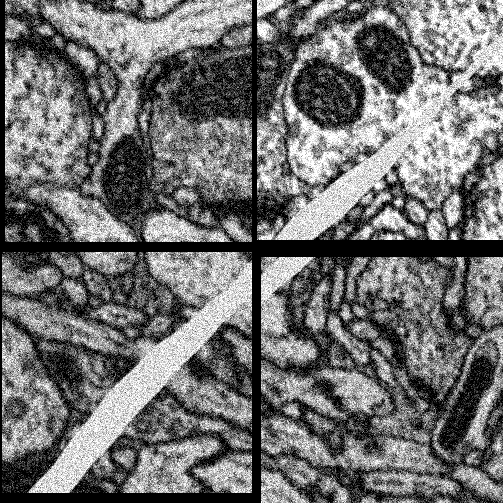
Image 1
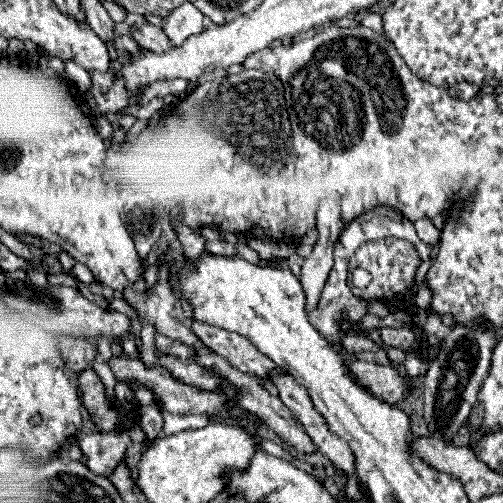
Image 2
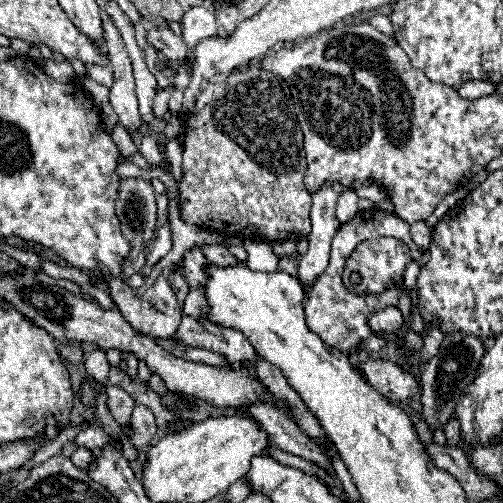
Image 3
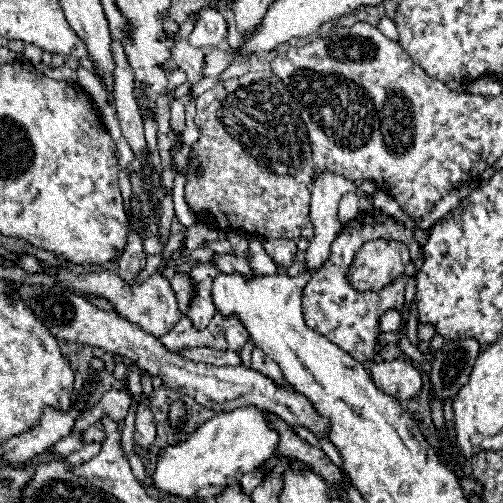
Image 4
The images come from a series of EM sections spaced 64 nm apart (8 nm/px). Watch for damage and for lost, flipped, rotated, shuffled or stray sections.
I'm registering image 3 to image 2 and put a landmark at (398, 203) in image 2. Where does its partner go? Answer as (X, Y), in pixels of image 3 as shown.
(392, 205)

